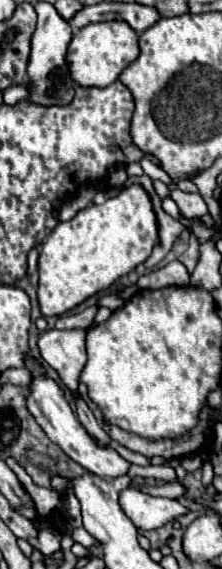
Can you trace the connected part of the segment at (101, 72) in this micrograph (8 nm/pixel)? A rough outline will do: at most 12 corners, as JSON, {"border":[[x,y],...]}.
{"border":[[97,22],[75,32],[69,74],[105,88],[139,56],[129,24]]}

